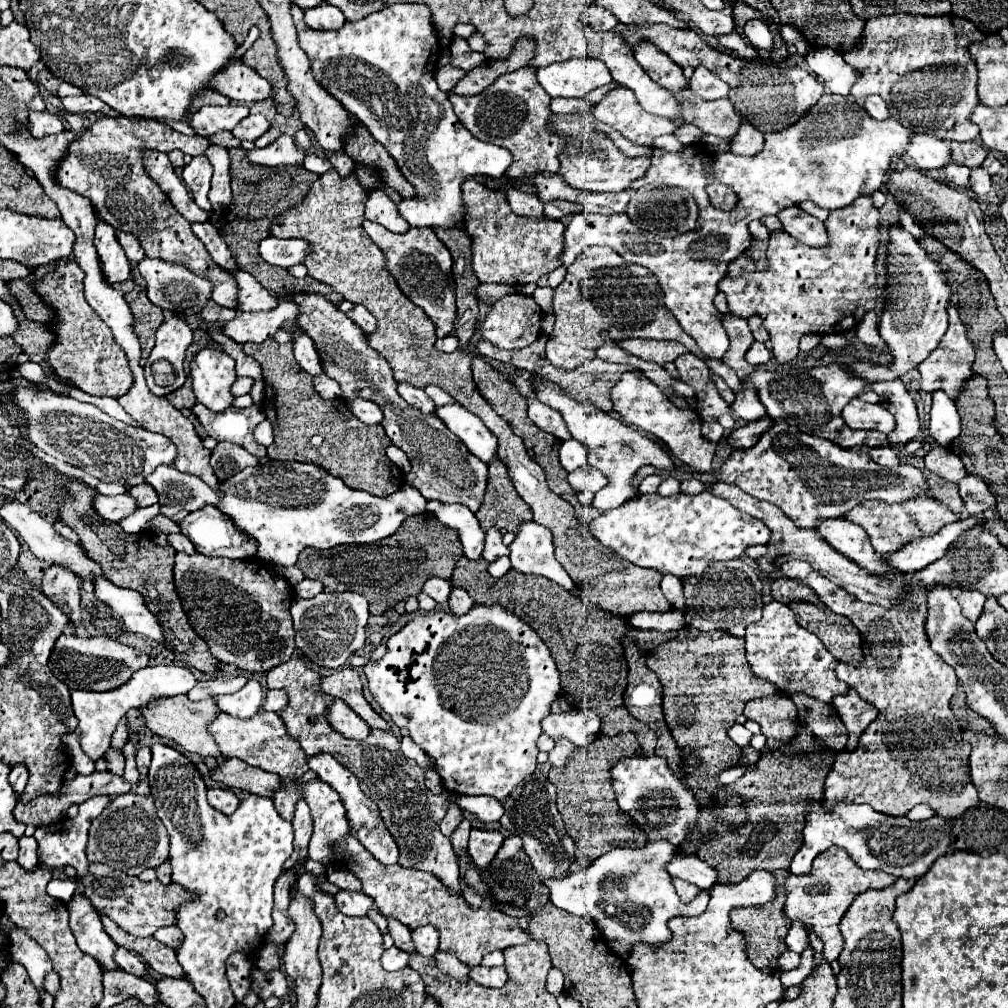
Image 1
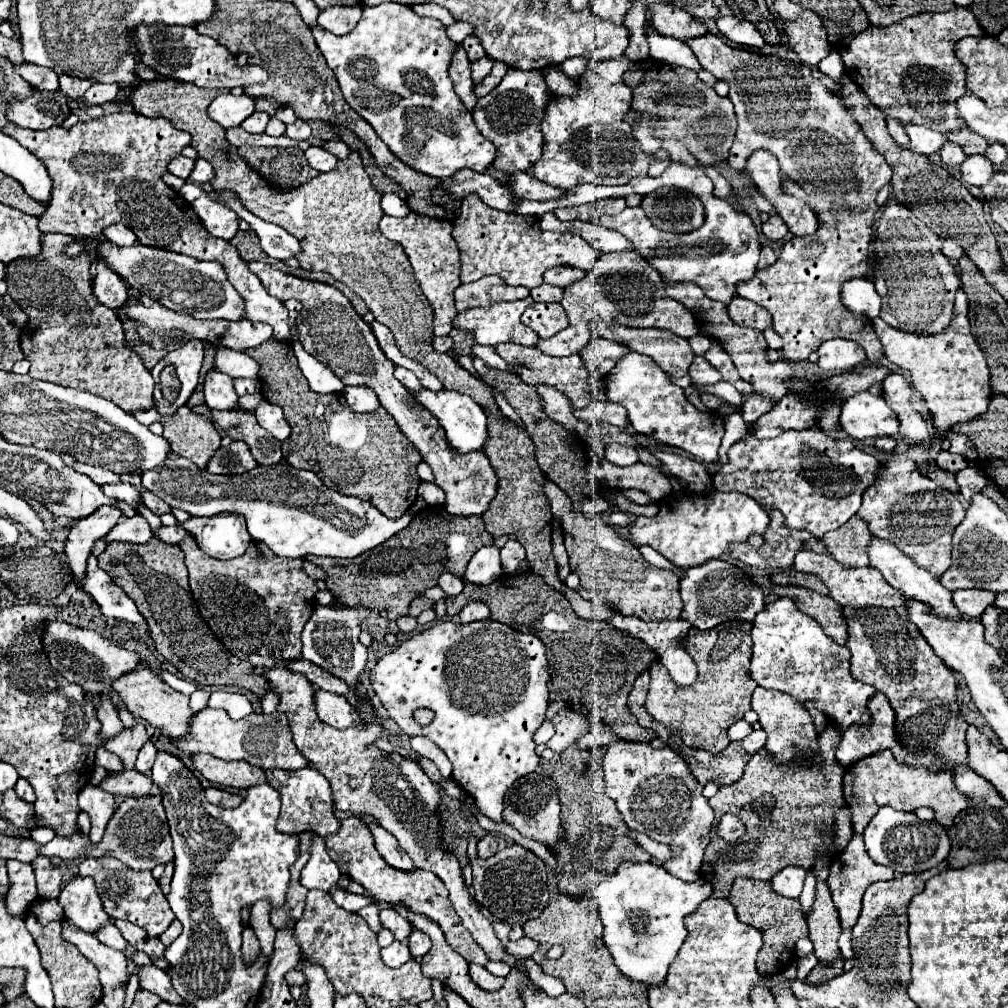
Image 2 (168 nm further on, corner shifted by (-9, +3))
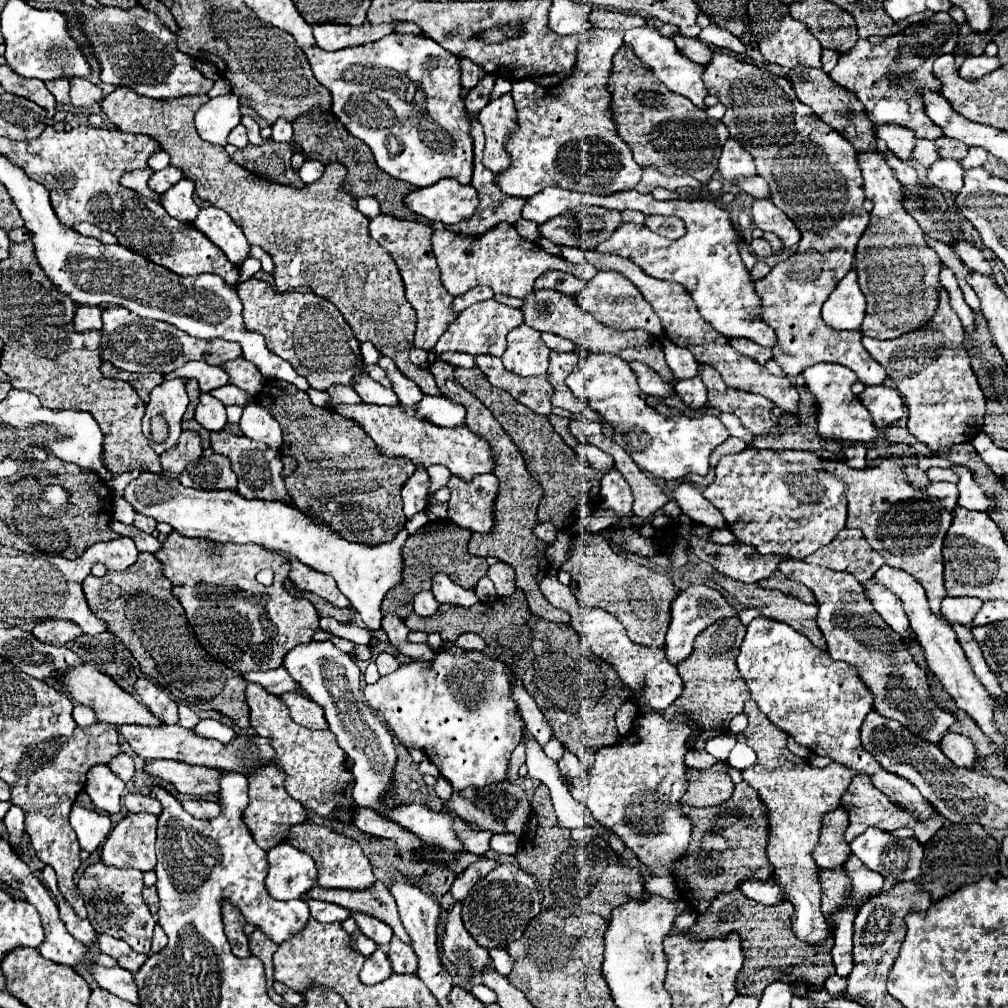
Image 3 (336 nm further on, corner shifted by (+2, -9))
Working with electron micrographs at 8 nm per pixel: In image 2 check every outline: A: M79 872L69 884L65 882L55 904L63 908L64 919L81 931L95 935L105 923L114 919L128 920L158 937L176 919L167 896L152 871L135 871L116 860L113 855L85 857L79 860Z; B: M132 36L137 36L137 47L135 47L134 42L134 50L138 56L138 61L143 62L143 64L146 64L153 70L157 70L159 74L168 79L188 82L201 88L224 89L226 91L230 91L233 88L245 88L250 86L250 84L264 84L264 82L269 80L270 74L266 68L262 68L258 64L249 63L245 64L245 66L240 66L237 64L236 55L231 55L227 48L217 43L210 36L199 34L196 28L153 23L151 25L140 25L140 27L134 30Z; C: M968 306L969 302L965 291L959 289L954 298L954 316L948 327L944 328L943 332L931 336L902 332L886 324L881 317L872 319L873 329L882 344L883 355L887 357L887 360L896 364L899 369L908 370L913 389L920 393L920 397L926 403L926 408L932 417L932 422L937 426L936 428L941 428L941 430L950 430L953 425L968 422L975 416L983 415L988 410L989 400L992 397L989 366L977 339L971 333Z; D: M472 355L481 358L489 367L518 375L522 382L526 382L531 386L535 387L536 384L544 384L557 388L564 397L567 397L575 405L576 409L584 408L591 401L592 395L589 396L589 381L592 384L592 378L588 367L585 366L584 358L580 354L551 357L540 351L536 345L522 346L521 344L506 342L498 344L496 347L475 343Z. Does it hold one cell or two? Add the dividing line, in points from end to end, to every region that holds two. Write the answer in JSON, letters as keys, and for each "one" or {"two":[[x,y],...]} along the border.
{"A":{"two":[[76,875],[87,876],[94,882],[103,910],[113,919]]},"B":"one","C":"one","D":{"two":[[495,347],[496,353],[516,373]]}}

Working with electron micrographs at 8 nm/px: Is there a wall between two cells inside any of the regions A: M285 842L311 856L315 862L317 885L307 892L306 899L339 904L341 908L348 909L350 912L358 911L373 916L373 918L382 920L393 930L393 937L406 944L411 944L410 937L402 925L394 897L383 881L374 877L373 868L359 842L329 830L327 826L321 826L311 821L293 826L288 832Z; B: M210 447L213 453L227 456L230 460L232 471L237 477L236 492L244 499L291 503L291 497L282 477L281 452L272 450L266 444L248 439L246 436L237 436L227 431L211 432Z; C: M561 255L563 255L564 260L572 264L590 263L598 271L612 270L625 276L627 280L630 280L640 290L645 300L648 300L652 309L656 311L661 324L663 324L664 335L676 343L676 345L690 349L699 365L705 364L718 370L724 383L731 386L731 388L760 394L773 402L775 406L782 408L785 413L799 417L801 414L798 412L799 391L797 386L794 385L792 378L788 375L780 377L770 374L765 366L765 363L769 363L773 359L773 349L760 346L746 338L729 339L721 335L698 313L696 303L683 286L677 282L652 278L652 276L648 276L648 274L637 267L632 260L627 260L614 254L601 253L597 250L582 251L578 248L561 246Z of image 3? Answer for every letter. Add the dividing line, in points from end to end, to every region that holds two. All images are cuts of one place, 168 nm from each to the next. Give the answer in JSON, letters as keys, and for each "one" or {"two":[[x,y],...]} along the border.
{"A":{"two":[[377,879],[370,887],[363,890],[343,890],[340,887],[325,888],[317,885]]},"B":"one","C":{"two":[[729,339],[729,343],[737,351],[748,355],[764,365]]}}

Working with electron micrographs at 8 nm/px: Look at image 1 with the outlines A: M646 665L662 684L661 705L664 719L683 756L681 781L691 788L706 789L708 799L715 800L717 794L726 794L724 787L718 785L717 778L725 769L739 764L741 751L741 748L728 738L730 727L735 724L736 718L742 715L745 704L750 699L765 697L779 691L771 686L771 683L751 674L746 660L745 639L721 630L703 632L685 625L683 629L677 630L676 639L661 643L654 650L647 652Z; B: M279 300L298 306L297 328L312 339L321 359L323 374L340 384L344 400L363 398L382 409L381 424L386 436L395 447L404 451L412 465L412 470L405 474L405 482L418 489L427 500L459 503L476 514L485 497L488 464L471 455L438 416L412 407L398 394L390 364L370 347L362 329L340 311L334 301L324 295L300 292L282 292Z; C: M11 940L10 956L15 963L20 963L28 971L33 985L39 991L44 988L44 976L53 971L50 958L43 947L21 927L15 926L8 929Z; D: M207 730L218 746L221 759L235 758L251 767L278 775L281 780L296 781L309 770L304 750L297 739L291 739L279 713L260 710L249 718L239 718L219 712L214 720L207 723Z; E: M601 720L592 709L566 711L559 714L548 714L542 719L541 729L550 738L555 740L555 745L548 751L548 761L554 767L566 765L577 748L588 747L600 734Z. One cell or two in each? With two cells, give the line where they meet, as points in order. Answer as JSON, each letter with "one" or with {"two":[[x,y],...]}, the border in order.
{"A":"one","B":"one","C":"one","D":"one","E":{"two":[[555,740],[559,736],[564,736],[577,747]]}}

